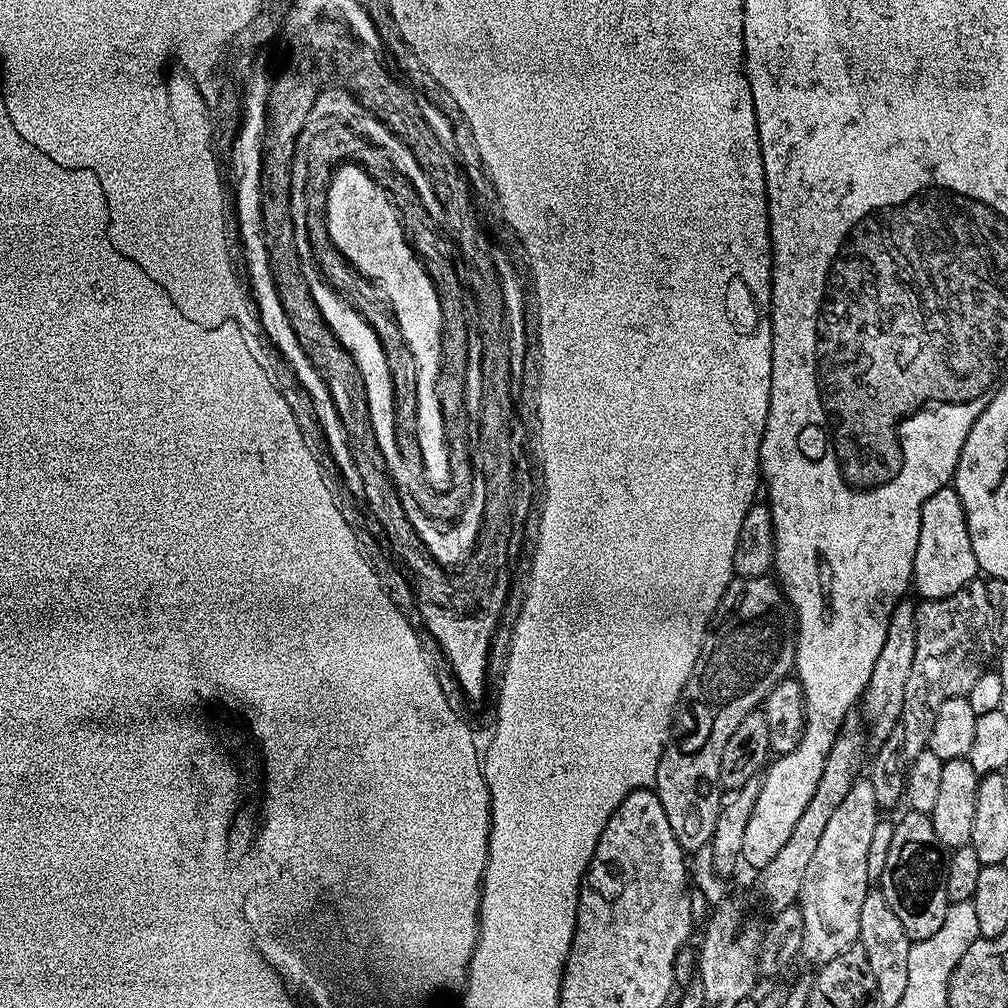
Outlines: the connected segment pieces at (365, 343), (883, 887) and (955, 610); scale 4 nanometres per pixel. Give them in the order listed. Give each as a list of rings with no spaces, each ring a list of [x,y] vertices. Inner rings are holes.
[[[317,294],[314,298],[318,310],[322,310],[322,318],[326,318],[326,326],[342,342],[342,346],[354,358],[354,366],[358,366],[358,374],[362,374],[362,382],[366,386],[366,402],[370,402],[370,422],[374,422],[374,438],[378,438],[378,450],[382,450],[382,458],[386,458],[386,470],[390,478],[404,477],[404,464],[398,442],[394,438],[394,382],[390,382],[390,366],[386,366],[386,354],[382,354],[382,342],[378,342],[378,334],[364,321],[362,314],[354,310],[342,297],[335,294]]]
[[[911,810],[905,813],[900,821],[895,821],[889,853],[879,869],[878,887],[886,902],[890,902],[890,910],[898,914],[908,939],[915,942],[930,938],[930,934],[935,934],[946,919],[949,906],[946,870],[950,852],[942,846],[942,842],[938,842],[938,834],[934,834],[934,822],[929,813]]]
[[[975,578],[965,584],[964,588],[954,591],[948,597],[940,597],[937,600],[921,599],[916,604],[916,637],[914,638],[914,662],[910,665],[910,675],[906,677],[906,694],[904,695],[904,707],[902,709],[902,723],[905,728],[905,754],[909,761],[918,758],[920,752],[925,751],[928,746],[928,735],[934,724],[934,717],[938,706],[942,706],[942,702],[946,702],[946,698],[954,698],[955,696],[968,696],[971,688],[979,682],[984,676],[984,671],[988,668],[988,663],[994,660],[994,641],[992,638],[993,625],[988,624],[988,611],[994,608],[994,601],[988,596],[988,586],[983,579]]]

